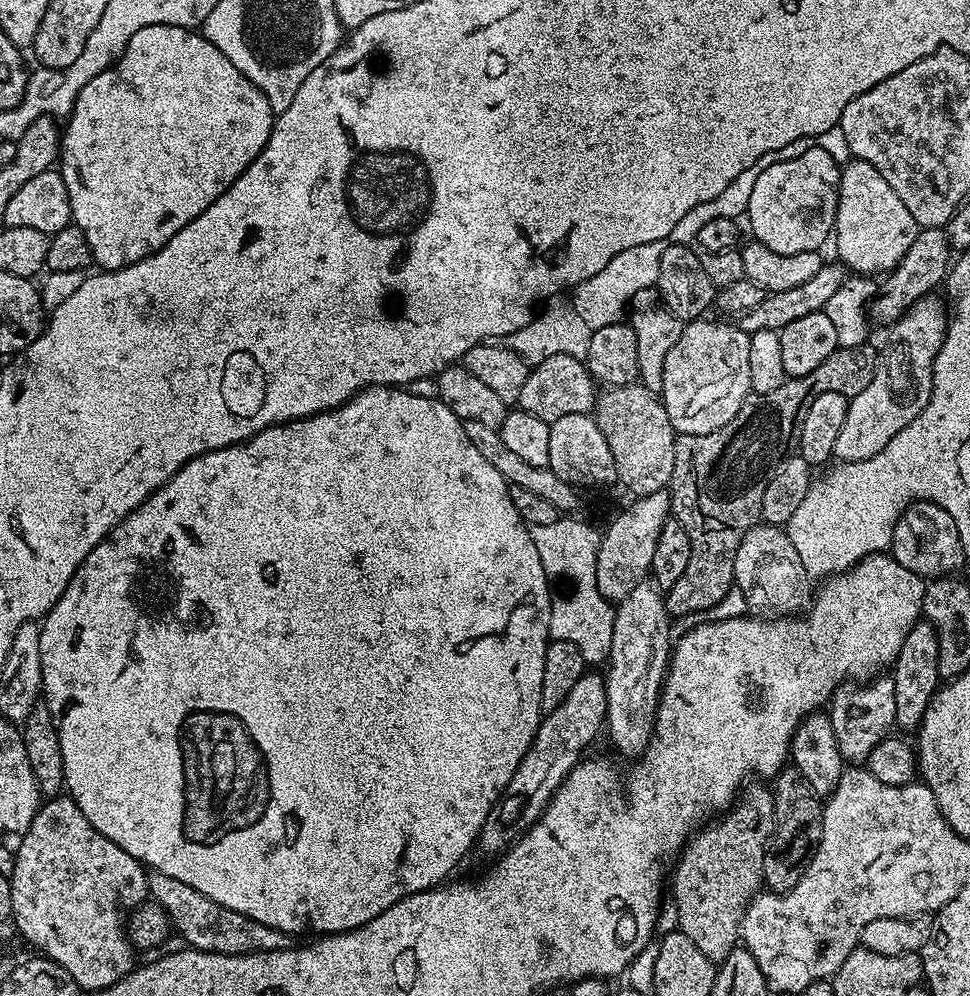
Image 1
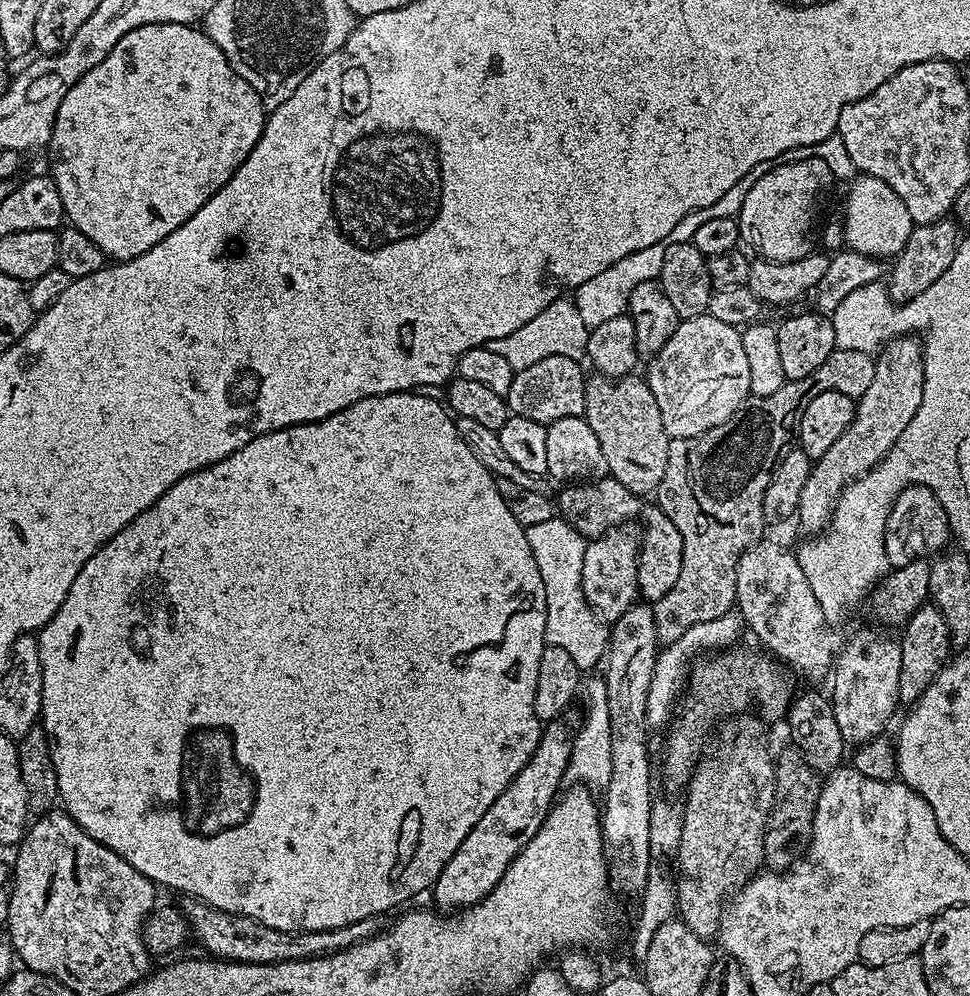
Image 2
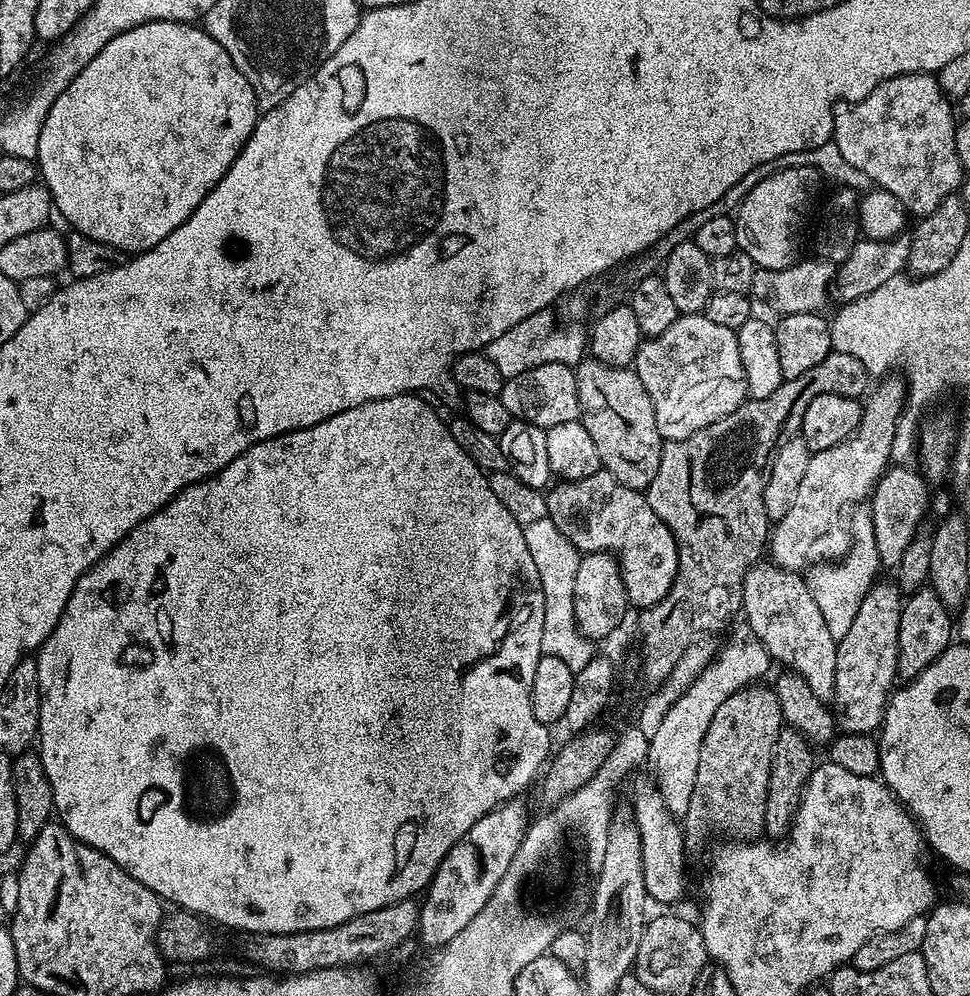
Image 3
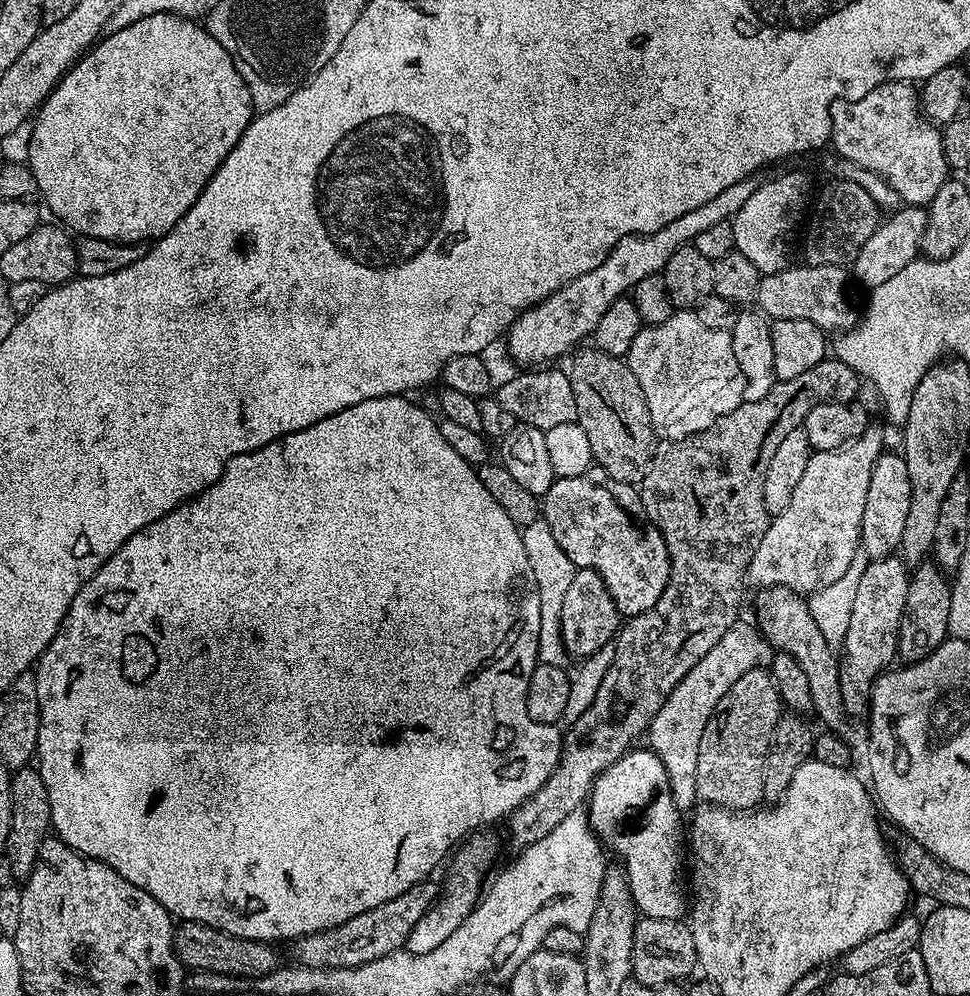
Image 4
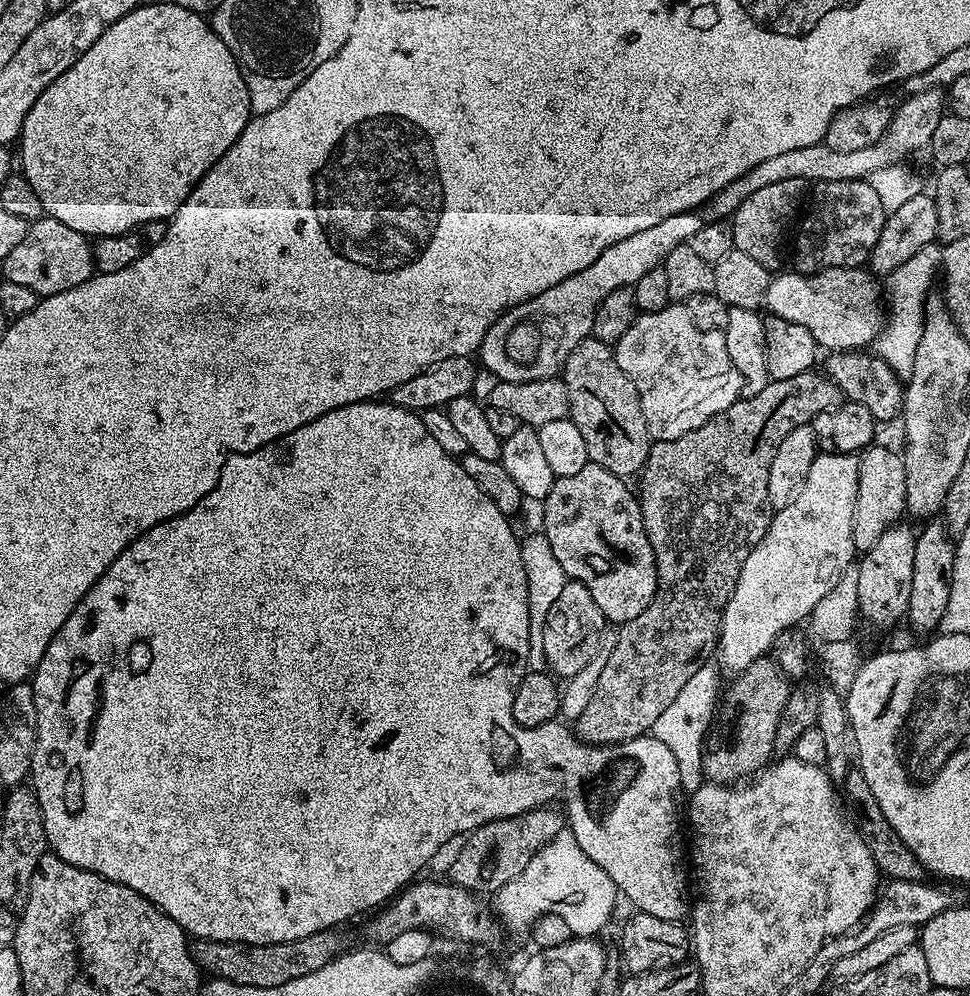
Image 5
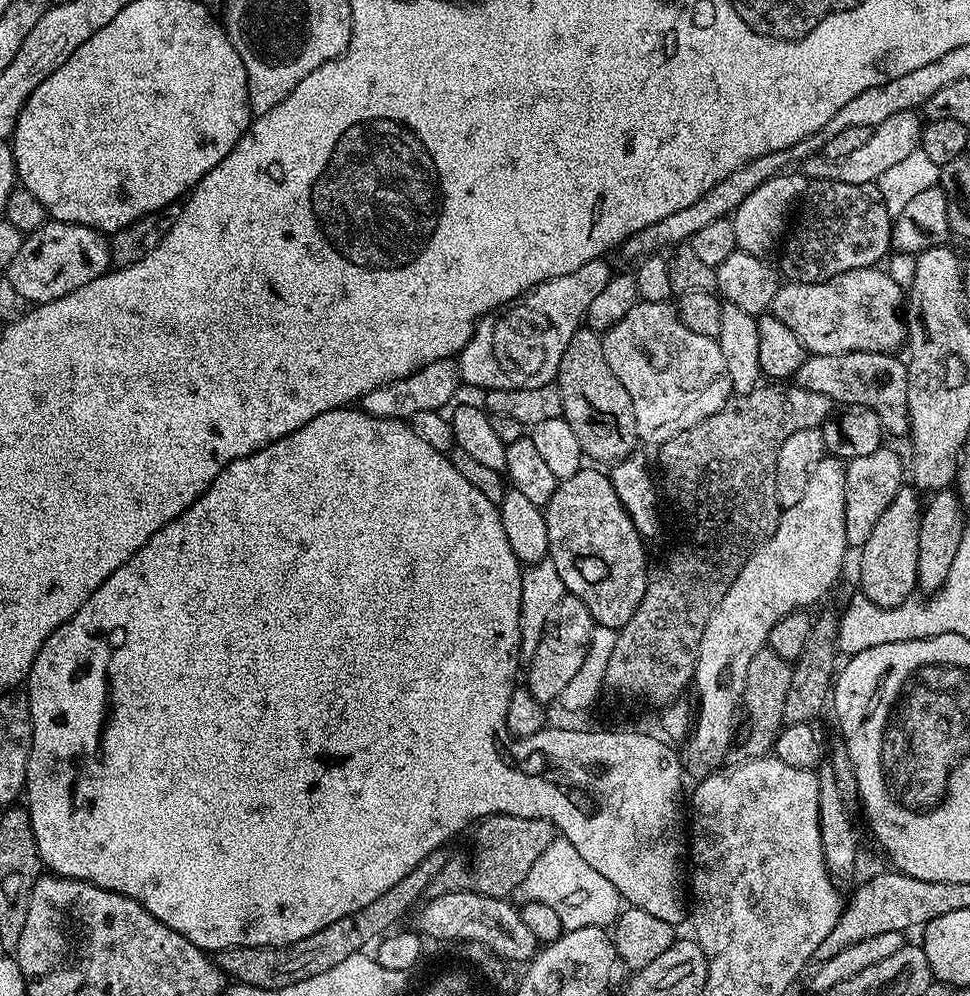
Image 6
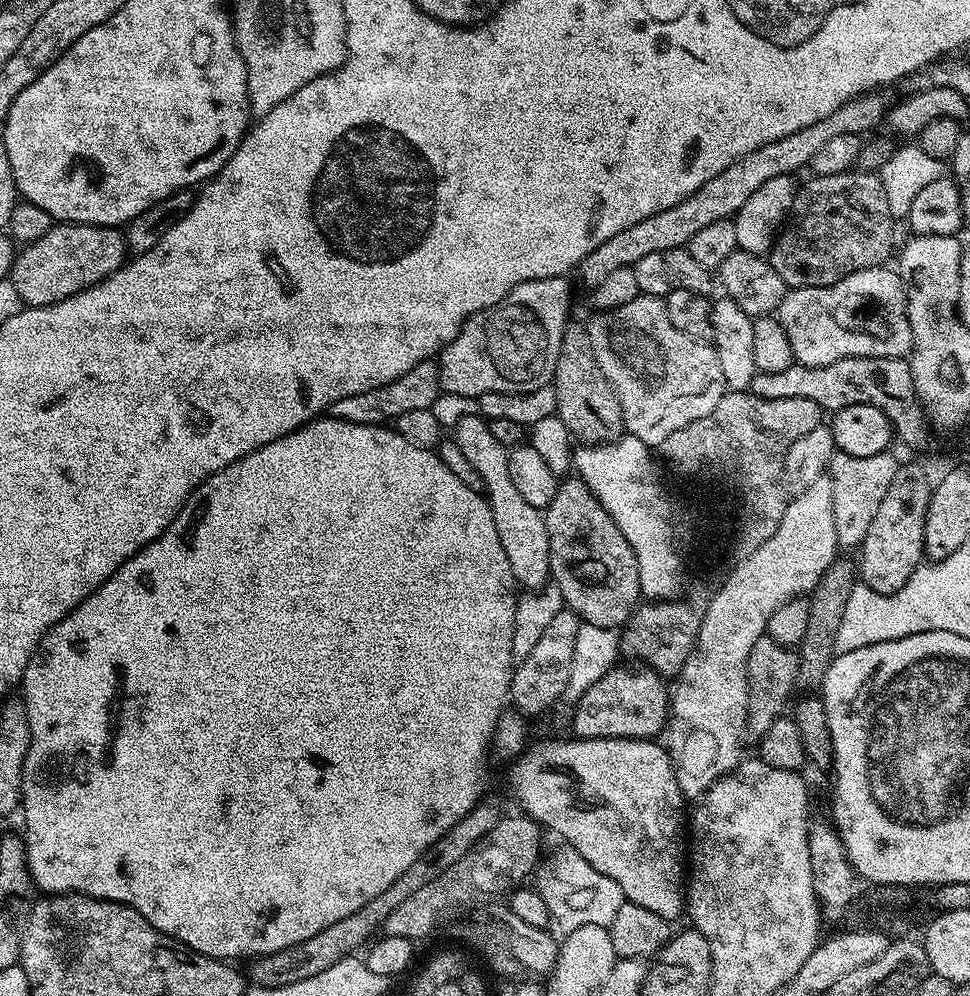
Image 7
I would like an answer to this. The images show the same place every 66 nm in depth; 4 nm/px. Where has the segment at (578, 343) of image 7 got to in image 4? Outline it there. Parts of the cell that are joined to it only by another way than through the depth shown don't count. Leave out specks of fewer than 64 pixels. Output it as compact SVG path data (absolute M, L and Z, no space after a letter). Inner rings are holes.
M595 346L583 348L571 357L572 365L567 365L566 371L570 386L574 386L574 402L578 402L576 419L586 432L592 459L610 478L639 485L650 470L658 443L642 386L638 386L638 378L634 378L621 357L606 354Z

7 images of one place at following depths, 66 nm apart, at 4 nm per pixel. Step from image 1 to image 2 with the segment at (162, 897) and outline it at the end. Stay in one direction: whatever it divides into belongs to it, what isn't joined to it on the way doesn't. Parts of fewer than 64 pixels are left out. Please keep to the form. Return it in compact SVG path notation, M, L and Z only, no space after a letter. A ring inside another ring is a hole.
M188 898L183 901L185 904L182 904L182 911L184 917L188 919L188 926L191 932L191 935L194 937L194 940L197 940L202 947L205 948L205 953L211 954L213 957L219 958L221 960L233 960L239 964L277 964L278 962L290 962L291 960L309 960L315 956L326 956L329 952L341 952L343 948L350 947L351 944L358 944L361 940L367 940L369 936L376 935L378 931L377 921L375 919L363 920L357 924L351 924L350 926L342 926L341 928L335 928L334 930L318 930L317 932L287 932L286 930L274 930L270 926L262 926L262 922L258 922L254 918L246 918L245 916L239 916L233 912L227 912L226 910L218 910L214 906L205 904L203 900L197 900L195 898Z

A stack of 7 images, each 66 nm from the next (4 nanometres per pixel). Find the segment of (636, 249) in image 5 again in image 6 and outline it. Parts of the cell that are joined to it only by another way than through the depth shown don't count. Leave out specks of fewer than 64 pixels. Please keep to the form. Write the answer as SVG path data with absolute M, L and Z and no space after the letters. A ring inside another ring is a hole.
M915 109L894 114L874 128L866 142L858 146L857 150L852 150L850 154L830 157L816 153L808 156L801 161L801 175L807 176L809 181L844 181L851 185L875 183L886 170L910 156L919 147L923 125L921 115ZM604 258L591 260L586 262L586 266L578 266L578 270L570 274L550 278L534 286L523 296L517 296L511 304L482 317L476 323L474 334L458 354L461 381L470 387L494 390L530 390L534 386L553 383L562 362L562 354L566 354L570 338L574 338L574 334L582 326L582 318L587 317L590 302L594 302L594 298L605 289L614 275L614 269L606 261Z

